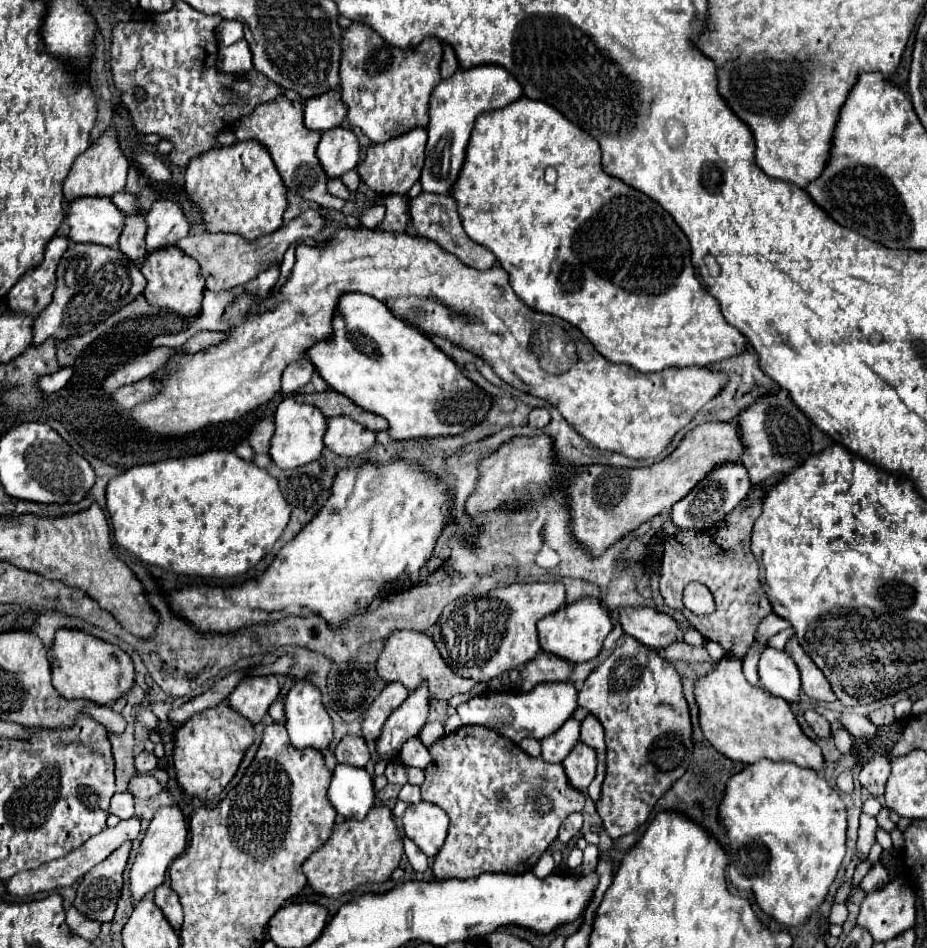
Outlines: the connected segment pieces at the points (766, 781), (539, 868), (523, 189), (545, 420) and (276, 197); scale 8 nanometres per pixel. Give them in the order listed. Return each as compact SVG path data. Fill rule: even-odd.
M762 759L736 773L728 785L720 805L720 817L730 839L730 883L750 893L758 907L784 927L804 925L812 913L828 897L828 889L838 875L838 867L846 853L846 807L828 781L810 769L786 761Z
M546 851L546 853L540 857L540 861L534 865L532 873L534 873L538 879L546 879L552 871L554 871L554 859L552 859L550 851Z
M520 97L518 101L510 103L504 109L482 113L476 119L474 133L470 139L470 147L466 151L466 163L462 167L462 173L452 189L452 197L458 201L458 211L462 217L464 231L470 239L484 245L496 255L496 261L500 267L508 273L510 285L516 291L516 295L534 311L542 311L546 315L562 317L564 321L578 327L584 337L594 345L594 349L606 357L612 363L626 363L642 373L650 371L662 371L666 367L708 367L714 361L724 361L730 357L736 357L738 353L748 351L746 337L734 329L724 315L720 313L718 301L700 285L700 281L694 275L694 267L690 261L690 245L682 229L674 223L670 213L666 213L656 201L652 201L648 195L640 193L638 189L618 181L616 177L610 177L602 169L602 151L598 149L598 141L584 133L580 127L572 125L562 113L558 113L552 105L546 105L544 101L534 101L528 97Z
M532 409L530 413L530 421L528 421L528 427L530 429L542 429L550 423L550 415L546 409Z
M238 141L230 147L216 147L198 157L194 157L186 169L184 191L188 201L198 209L200 221L208 233L240 233L246 239L256 239L256 235L268 235L282 227L282 215L288 207L286 187L282 177L266 147L258 141Z

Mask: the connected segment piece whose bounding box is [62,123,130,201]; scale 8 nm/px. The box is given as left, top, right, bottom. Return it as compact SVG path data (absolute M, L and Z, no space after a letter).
M110 123L100 137L74 161L70 175L64 181L64 199L72 201L78 197L112 197L114 193L122 191L126 185L126 175L128 175L128 157L124 155L120 141L118 141L118 131L114 123Z

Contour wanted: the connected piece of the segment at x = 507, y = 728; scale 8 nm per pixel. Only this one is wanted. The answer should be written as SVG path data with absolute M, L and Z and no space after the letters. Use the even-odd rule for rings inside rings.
M542 683L536 685L532 691L528 693L492 693L492 691L484 691L476 697L472 697L468 703L458 707L458 715L462 719L464 725L482 725L488 727L508 739L512 739L514 743L518 743L520 739L534 737L534 739L542 739L546 735L552 735L556 729L562 727L562 723L566 719L572 717L572 713L576 711L576 689L572 683Z

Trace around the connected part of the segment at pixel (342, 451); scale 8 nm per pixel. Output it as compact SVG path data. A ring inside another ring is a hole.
M334 417L328 419L324 443L332 453L346 459L356 459L374 447L376 433L372 433L364 425L358 425L350 417Z

